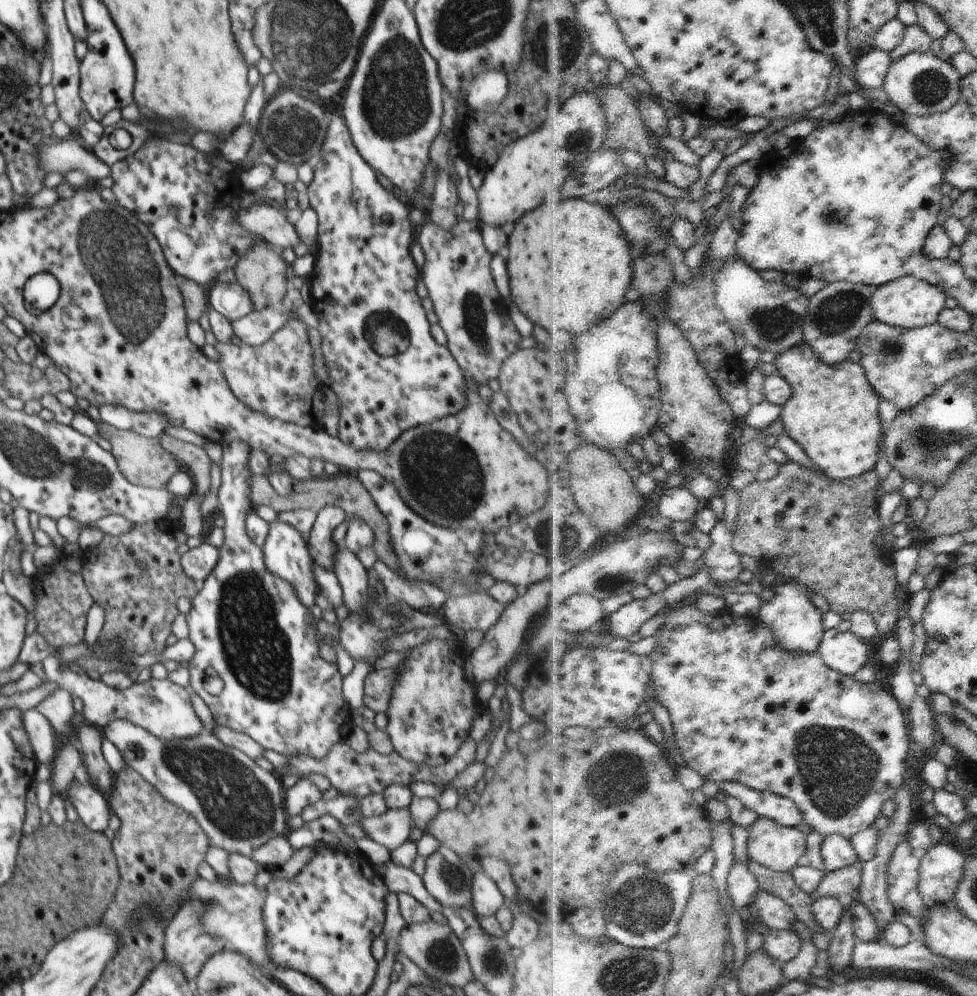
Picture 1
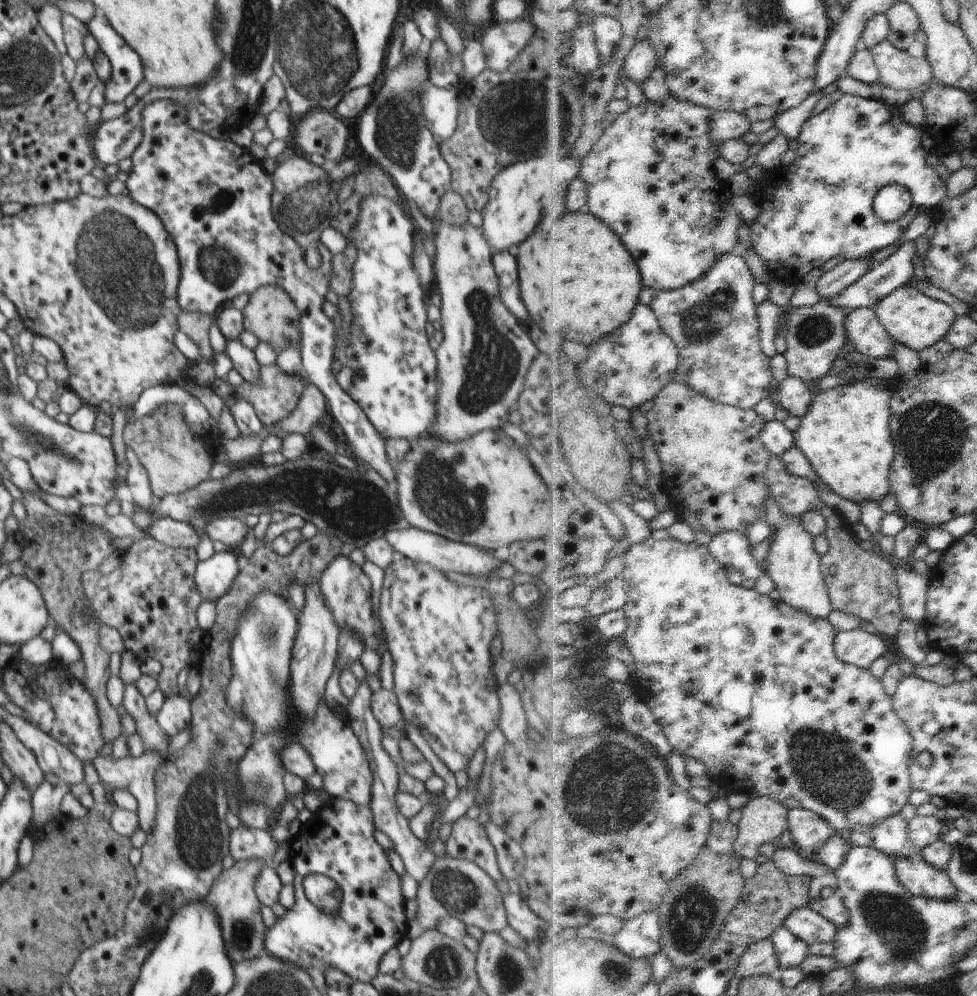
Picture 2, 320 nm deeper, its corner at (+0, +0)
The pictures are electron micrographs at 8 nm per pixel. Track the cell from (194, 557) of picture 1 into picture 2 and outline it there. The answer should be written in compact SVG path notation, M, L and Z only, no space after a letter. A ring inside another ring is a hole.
M216 552L208 560L200 560L194 580L199 594L205 600L216 601L232 588L238 576L237 558L232 552Z

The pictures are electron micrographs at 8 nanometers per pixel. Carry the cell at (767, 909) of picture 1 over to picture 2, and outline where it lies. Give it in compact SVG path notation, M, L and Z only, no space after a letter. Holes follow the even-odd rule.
M788 926L781 927L773 937L776 951L780 956L781 973L788 968L797 968L808 959L811 954L812 944L794 934Z

